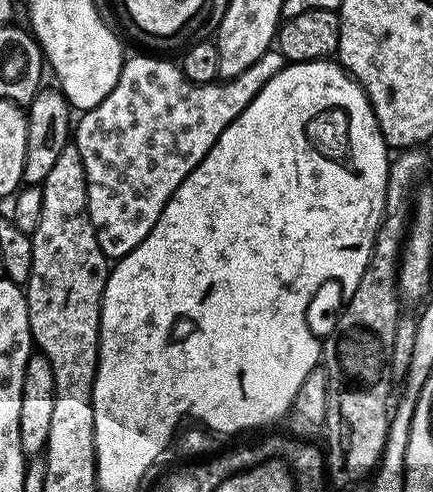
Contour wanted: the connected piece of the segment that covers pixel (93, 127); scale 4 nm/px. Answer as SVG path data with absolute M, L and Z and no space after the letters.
M133 57L130 61L128 58L124 62L117 85L109 92L107 99L103 99L103 103L99 103L95 108L86 109L80 114L81 122L78 125L76 122L75 125L75 144L78 147L79 155L82 157L82 167L86 171L89 217L93 223L99 223L99 227L103 225L103 233L97 233L97 239L103 239L103 247L113 247L114 244L119 244L124 237L144 238L147 226L156 222L157 216L165 209L169 198L184 183L189 172L196 169L200 161L204 161L209 149L201 149L201 145L185 145L185 141L189 141L189 137L193 137L193 129L197 129L197 125L201 125L201 113L205 113L205 109L201 109L201 105L205 105L205 101L193 101L193 93L201 93L201 85L188 81L174 62L172 65L171 62L160 61L157 57Z

